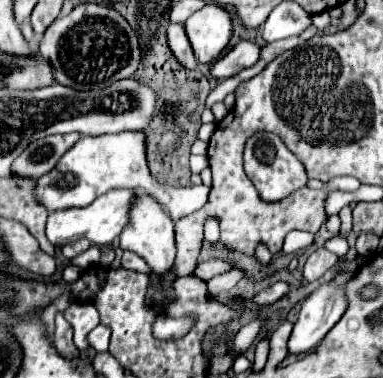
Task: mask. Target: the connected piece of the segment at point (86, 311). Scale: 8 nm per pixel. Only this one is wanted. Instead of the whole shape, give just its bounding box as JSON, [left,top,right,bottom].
[63,300,99,352]

